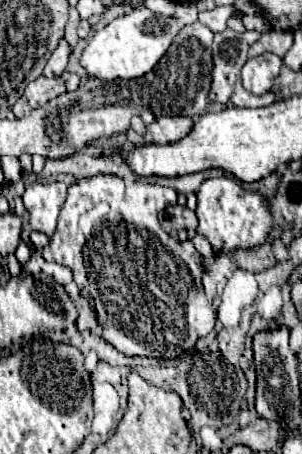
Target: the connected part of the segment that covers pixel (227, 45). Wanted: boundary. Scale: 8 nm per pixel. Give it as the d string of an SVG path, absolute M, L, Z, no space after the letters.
M225 30L215 34L213 40L213 86L209 92L209 102L211 104L223 104L223 106L247 106L247 108L259 108L259 106L269 106L277 100L275 94L267 92L265 96L253 96L251 92L247 92L241 84L241 68L243 62L247 58L247 50L251 44L255 44L261 38L261 32L233 32L233 30Z

